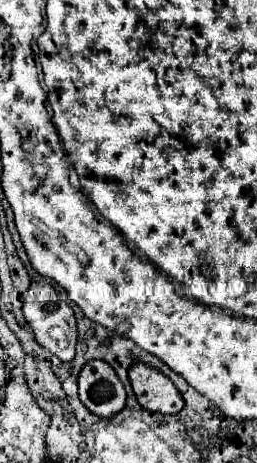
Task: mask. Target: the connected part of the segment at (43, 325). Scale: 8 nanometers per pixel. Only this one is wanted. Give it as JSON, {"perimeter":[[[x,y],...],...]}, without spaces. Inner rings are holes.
{"perimeter":[[[32,282],[32,286],[28,288],[26,296],[24,296],[24,316],[26,322],[30,324],[36,342],[50,350],[52,354],[56,354],[62,362],[70,362],[74,360],[74,348],[76,348],[76,340],[78,340],[78,328],[76,328],[76,318],[72,308],[68,306],[68,302],[64,298],[58,296],[56,288],[50,284],[36,284]]]}

